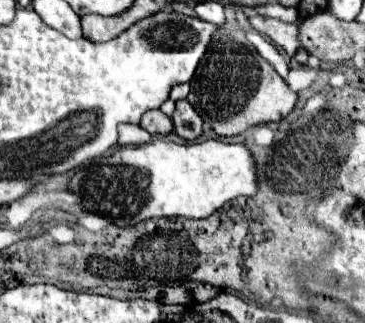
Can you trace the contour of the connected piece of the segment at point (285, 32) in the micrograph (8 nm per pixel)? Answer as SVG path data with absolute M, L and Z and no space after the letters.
M253 16L253 18L249 18L249 22L257 32L269 36L289 56L293 56L297 52L297 48L301 46L299 38L297 38L297 30L299 30L297 24L285 24L281 20L269 18L269 16Z

